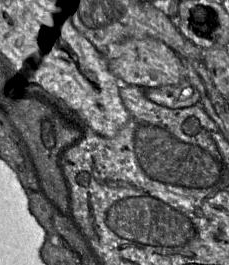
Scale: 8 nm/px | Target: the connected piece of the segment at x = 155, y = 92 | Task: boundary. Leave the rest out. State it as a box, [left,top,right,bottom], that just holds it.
[145,78,200,109]

